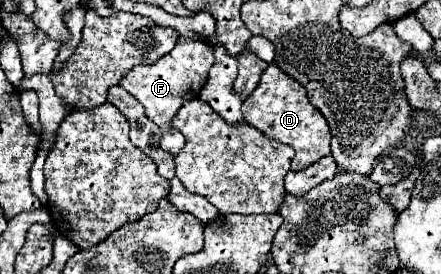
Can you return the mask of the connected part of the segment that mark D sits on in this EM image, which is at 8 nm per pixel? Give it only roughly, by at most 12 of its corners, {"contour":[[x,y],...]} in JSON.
{"contour":[[269,65],[245,121],[295,149],[291,169],[331,153],[301,83]]}

